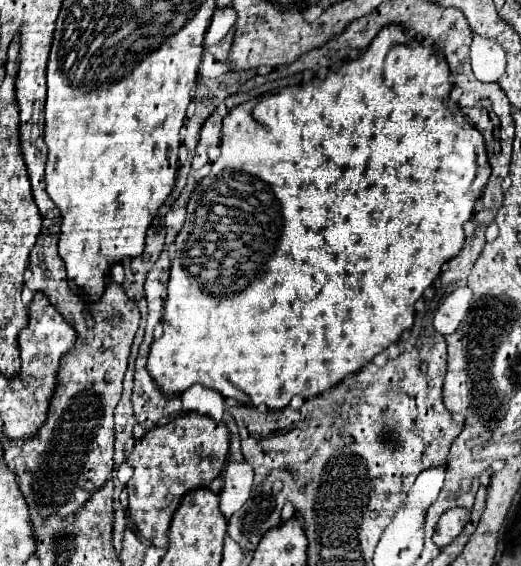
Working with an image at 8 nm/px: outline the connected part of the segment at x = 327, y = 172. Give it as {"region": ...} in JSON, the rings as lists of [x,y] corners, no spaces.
{"region":[[[394,24],[384,26],[358,58],[346,60],[338,70],[330,70],[324,80],[314,78],[306,84],[286,86],[278,94],[266,94],[256,102],[244,102],[226,114],[220,142],[222,154],[212,162],[210,174],[194,188],[186,222],[178,234],[178,242],[174,242],[176,252],[162,318],[164,334],[152,342],[148,356],[148,372],[166,396],[200,384],[240,404],[250,402],[252,406],[280,410],[288,406],[296,394],[312,398],[338,384],[344,376],[358,372],[362,366],[370,364],[376,354],[396,344],[404,330],[412,328],[414,304],[440,276],[442,264],[462,250],[464,224],[472,218],[474,204],[490,176],[484,138],[462,116],[460,106],[450,100],[450,90],[450,70],[442,52],[408,38],[406,30]]]}

